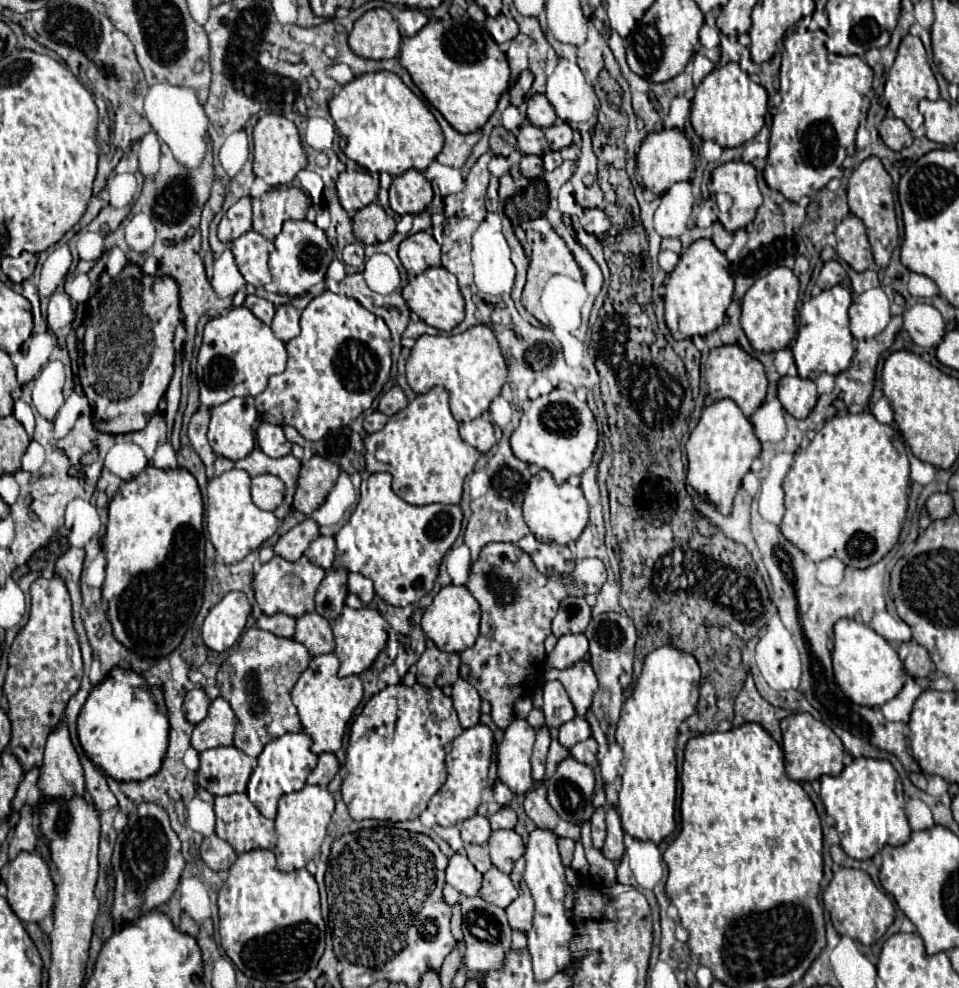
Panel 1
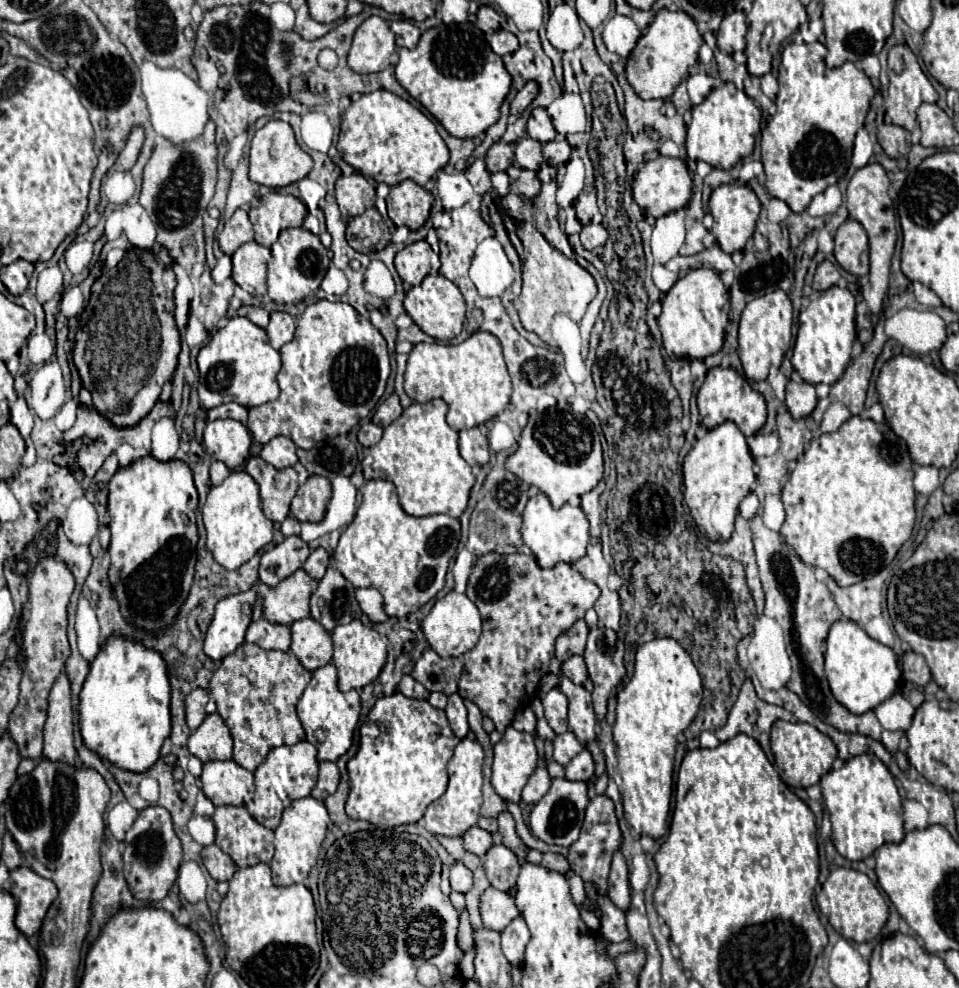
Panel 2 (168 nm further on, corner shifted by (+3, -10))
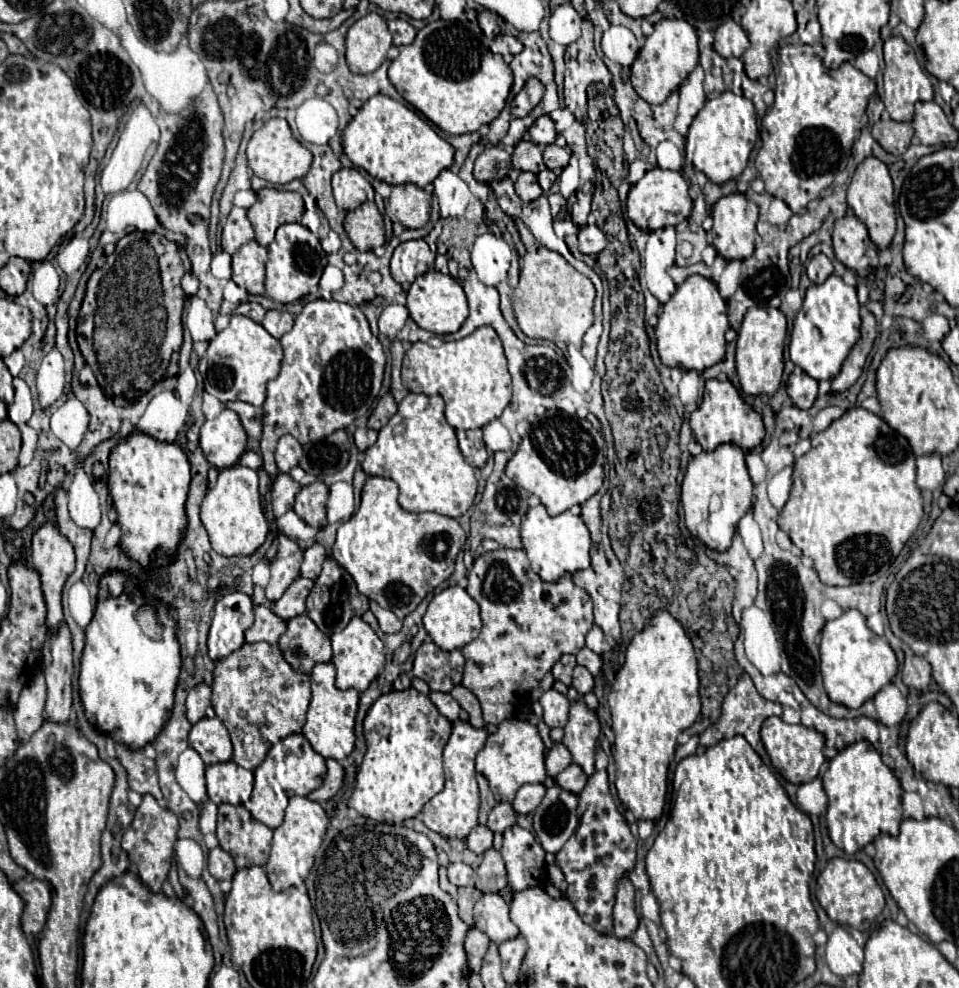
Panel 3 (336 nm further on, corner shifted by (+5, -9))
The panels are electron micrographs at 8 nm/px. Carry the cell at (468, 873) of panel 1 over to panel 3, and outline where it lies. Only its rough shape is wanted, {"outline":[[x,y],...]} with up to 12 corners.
{"outline":[[462,861],[448,865],[454,885],[474,885],[474,869]]}

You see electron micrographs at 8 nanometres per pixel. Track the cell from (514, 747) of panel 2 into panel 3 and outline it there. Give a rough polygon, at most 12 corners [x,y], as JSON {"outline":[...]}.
{"outline":[[508,719],[488,735],[476,771],[496,801],[544,783],[536,725]]}

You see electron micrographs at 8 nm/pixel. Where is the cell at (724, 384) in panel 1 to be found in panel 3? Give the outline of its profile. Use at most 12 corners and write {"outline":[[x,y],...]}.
{"outline":[[706,381],[690,415],[704,451],[734,443],[752,451],[762,417],[730,381]]}

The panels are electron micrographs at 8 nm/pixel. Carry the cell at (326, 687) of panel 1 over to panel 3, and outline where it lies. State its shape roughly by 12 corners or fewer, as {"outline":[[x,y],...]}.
{"outline":[[334,665],[312,669],[304,735],[322,757],[354,749],[358,693],[334,685]]}

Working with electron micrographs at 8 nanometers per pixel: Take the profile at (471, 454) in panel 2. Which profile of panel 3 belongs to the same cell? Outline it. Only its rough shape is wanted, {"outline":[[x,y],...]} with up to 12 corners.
{"outline":[[480,429],[456,431],[466,463],[482,469],[488,459]]}

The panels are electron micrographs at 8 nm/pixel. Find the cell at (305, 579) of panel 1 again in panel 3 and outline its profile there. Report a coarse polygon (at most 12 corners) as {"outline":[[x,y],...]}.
{"outline":[[298,577],[272,605],[284,621],[306,611],[312,579]]}

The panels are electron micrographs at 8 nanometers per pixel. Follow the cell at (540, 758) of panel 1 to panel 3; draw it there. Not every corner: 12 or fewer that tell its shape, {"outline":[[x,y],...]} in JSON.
{"outline":[[542,783],[522,787],[512,801],[516,813],[536,811],[546,787]]}

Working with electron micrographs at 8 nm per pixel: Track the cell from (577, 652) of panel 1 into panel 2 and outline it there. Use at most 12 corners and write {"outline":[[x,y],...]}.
{"outline":[[576,654],[562,662],[562,676],[574,684],[588,678],[584,658]]}

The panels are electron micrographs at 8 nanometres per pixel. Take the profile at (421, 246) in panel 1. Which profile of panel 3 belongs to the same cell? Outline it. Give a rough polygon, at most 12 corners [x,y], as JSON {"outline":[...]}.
{"outline":[[424,239],[404,241],[392,255],[392,277],[400,285],[434,267]]}

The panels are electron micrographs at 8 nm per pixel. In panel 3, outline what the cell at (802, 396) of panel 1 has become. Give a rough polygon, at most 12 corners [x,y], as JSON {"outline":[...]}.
{"outline":[[796,371],[786,391],[796,407],[810,409],[818,381]]}

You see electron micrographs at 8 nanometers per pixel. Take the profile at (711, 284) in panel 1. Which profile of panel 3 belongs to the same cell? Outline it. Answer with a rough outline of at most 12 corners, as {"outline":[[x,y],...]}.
{"outline":[[692,275],[660,309],[666,367],[724,359],[730,325],[716,285]]}

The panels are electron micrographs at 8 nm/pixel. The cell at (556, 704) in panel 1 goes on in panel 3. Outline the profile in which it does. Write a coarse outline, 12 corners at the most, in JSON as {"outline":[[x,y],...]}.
{"outline":[[556,689],[540,697],[544,723],[564,727],[568,723],[568,699]]}

